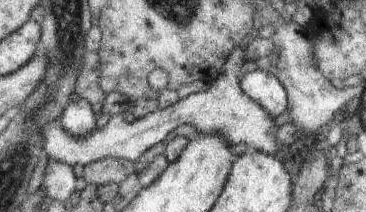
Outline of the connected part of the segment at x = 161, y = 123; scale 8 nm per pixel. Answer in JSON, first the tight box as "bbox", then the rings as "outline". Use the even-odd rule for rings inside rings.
{"bbox":[41,47,284,167],"outline":[[[235,47],[224,62],[223,70],[207,91],[191,93],[165,109],[156,109],[131,123],[121,118],[121,113],[117,113],[102,128],[96,128],[85,136],[73,136],[63,128],[60,119],[50,120],[41,131],[43,155],[72,167],[85,166],[105,157],[126,158],[134,162],[154,144],[164,141],[170,131],[188,123],[196,127],[197,133],[220,134],[230,146],[238,143],[255,145],[258,150],[274,156],[284,149],[277,140],[279,127],[276,126],[276,120],[261,105],[242,91],[238,74],[245,61],[244,48]]]}

